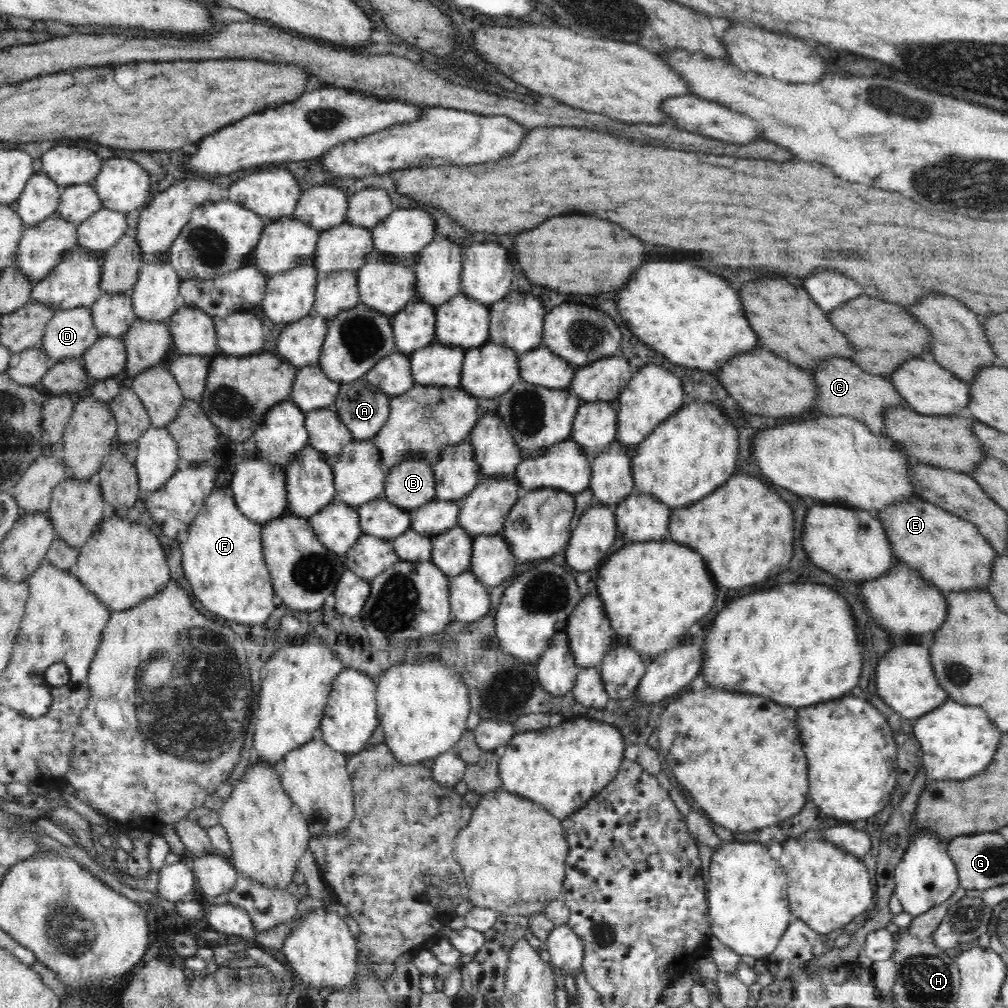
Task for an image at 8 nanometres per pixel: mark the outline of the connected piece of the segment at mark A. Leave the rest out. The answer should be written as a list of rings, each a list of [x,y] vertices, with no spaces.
[[[365,377],[351,383],[342,383],[334,408],[342,423],[350,429],[355,439],[372,439],[376,436],[390,417],[391,396],[378,387],[370,384]]]

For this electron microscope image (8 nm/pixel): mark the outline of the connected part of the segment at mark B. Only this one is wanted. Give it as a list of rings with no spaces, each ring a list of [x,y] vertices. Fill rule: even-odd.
[[[418,457],[394,464],[385,478],[384,498],[409,512],[434,500],[436,483],[432,468],[432,464]]]

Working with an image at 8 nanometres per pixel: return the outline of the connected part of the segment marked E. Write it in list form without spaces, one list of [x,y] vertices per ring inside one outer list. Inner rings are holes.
[[[918,495],[894,502],[888,508],[874,513],[878,519],[882,519],[886,537],[898,561],[917,570],[922,578],[938,587],[943,594],[960,590],[985,590],[998,554],[976,525],[938,508]]]

